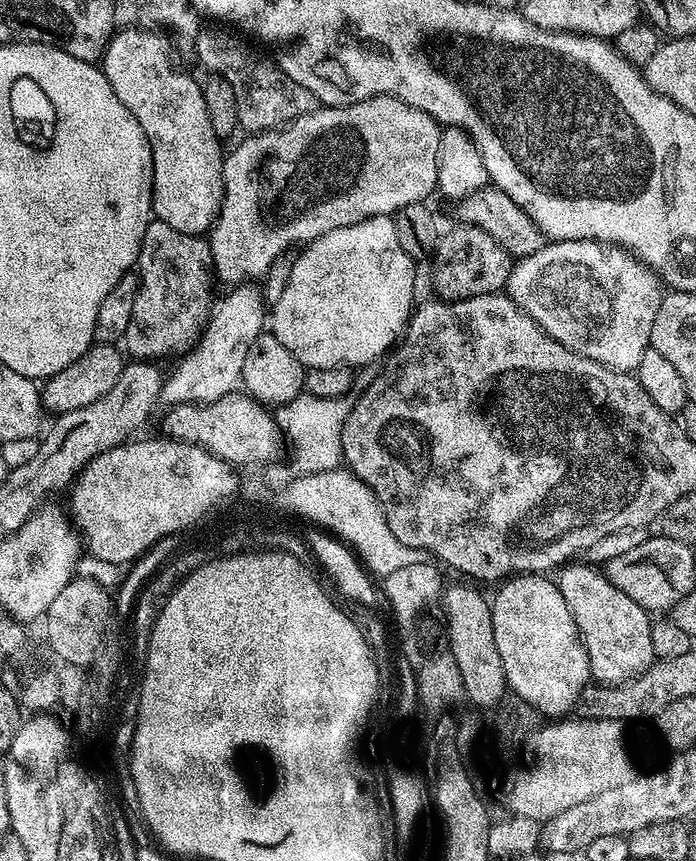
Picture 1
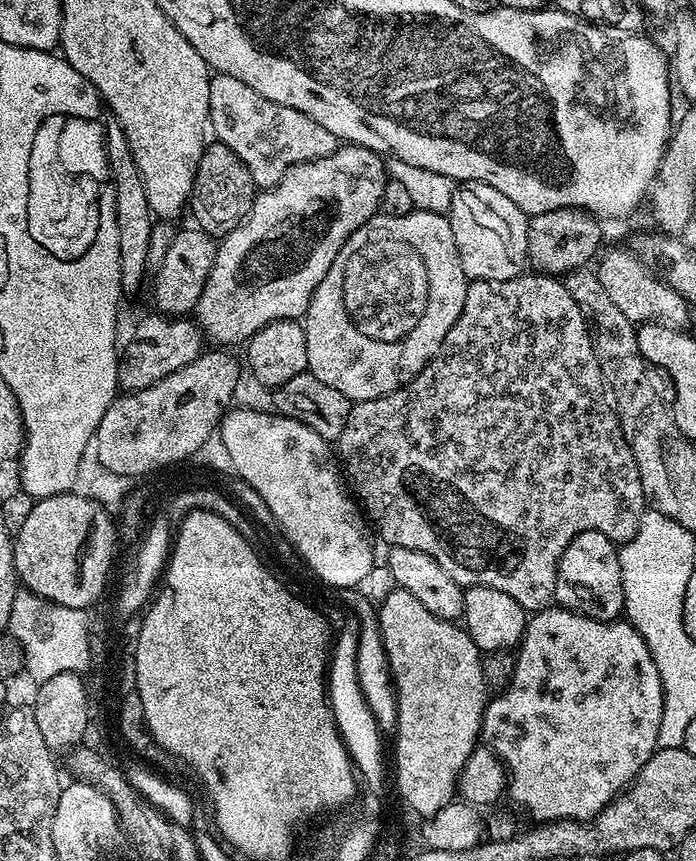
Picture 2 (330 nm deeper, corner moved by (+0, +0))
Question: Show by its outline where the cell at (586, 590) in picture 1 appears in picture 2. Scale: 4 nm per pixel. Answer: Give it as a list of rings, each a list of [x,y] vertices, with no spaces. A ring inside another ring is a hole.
[[[601,532],[578,534],[558,562],[555,603],[591,620],[619,620],[624,612],[622,566],[617,545]]]

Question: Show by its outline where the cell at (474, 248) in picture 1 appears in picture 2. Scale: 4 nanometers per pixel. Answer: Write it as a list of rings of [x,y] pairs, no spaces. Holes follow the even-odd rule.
[[[559,208],[531,217],[528,221],[527,263],[531,267],[533,264],[537,273],[557,278],[563,278],[569,272],[591,265],[594,257],[601,251],[600,224],[597,217],[591,212],[585,212],[583,208]]]

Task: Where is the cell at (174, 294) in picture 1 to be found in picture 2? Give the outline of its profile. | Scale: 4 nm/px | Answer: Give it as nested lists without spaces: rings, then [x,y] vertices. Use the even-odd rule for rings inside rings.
[[[189,226],[175,233],[165,256],[158,262],[157,268],[160,269],[152,284],[157,313],[171,318],[184,318],[195,313],[198,298],[202,298],[202,290],[206,286],[206,278],[214,266],[217,247],[217,241],[207,236],[201,228]]]

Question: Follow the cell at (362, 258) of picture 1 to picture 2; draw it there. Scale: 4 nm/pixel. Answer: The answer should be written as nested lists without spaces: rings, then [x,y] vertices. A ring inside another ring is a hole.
[[[414,210],[406,214],[403,220],[389,220],[387,218],[373,218],[365,222],[354,234],[350,234],[348,243],[338,250],[338,258],[326,270],[326,278],[318,282],[312,292],[310,306],[306,313],[306,346],[308,347],[308,371],[318,378],[318,382],[326,382],[326,386],[334,386],[338,394],[347,396],[349,400],[370,400],[373,396],[385,396],[394,390],[412,383],[413,378],[423,370],[436,356],[444,341],[444,333],[450,330],[454,322],[460,317],[460,306],[466,298],[469,279],[460,271],[458,250],[452,245],[452,231],[450,222],[444,216],[433,212]]]

